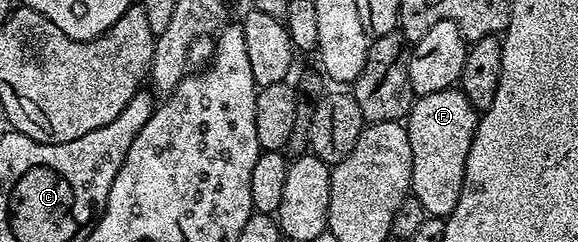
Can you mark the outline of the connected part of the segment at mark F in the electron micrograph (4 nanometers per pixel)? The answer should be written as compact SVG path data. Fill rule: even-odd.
M462 90L438 91L416 98L411 113L405 120L409 133L409 149L413 149L413 177L411 178L411 194L425 205L428 216L446 217L453 213L457 201L461 197L461 189L465 181L465 161L469 157L469 149L473 145L475 130L479 124L480 112L463 95Z

